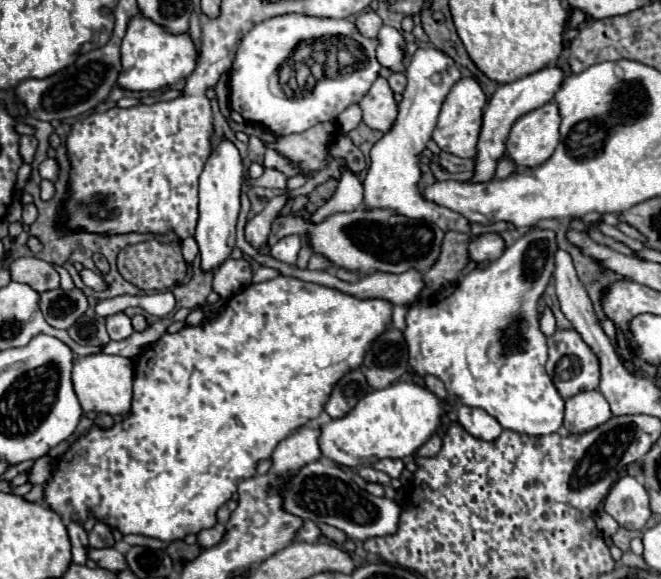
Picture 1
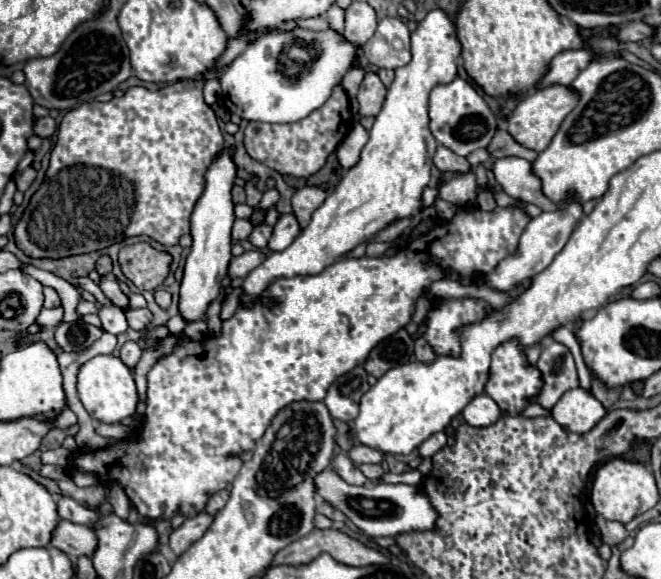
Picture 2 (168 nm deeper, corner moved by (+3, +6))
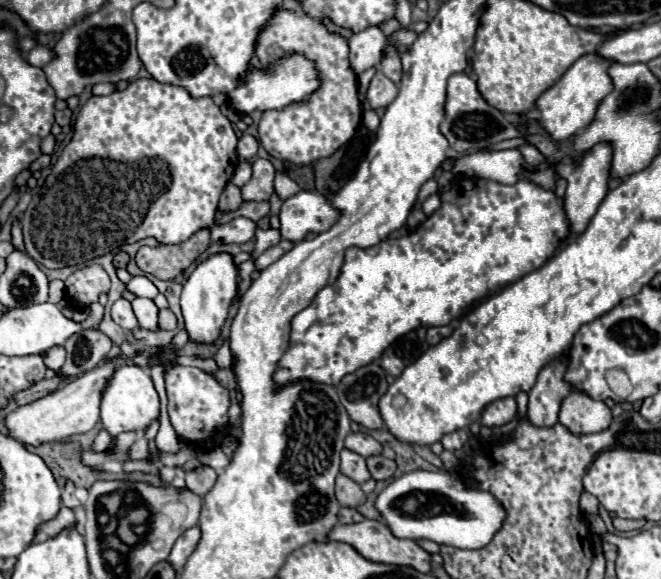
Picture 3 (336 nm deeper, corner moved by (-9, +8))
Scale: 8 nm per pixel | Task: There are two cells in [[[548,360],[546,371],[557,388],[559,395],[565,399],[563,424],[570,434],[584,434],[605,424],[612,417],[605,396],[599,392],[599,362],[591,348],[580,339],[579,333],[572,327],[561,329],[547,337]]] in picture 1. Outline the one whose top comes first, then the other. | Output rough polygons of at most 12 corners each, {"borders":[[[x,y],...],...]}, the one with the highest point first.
{"borders":[[[572,327],[547,337],[546,371],[567,399],[596,390],[597,356]],[[599,389],[565,399],[562,426],[584,434],[605,424],[611,409]]]}

